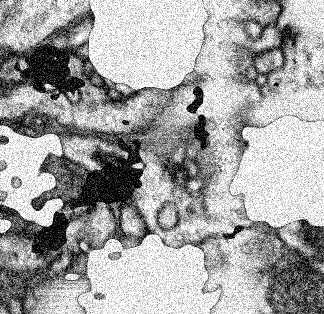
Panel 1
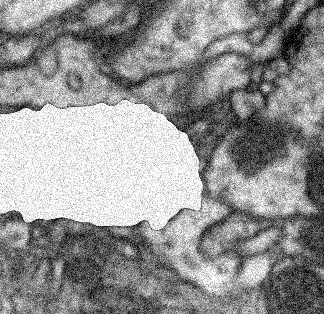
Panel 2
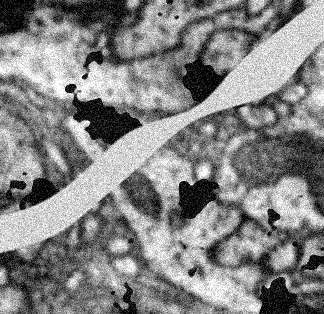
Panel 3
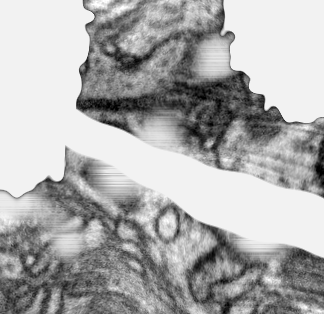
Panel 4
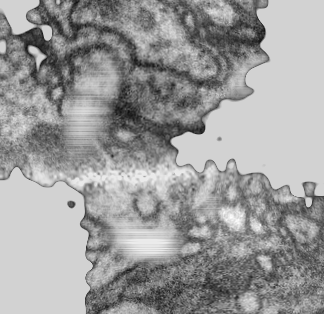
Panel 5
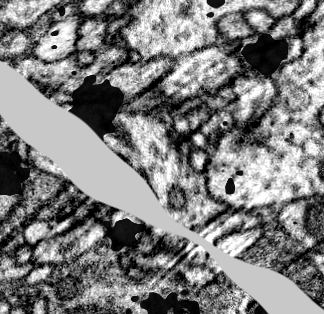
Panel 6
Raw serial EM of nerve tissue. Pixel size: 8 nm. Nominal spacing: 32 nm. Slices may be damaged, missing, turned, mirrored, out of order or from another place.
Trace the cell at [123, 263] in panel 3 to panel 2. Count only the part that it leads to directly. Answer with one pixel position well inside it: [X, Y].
[125, 247]

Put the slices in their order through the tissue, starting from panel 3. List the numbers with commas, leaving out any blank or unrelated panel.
3, 5, 2, 4, 1, 6

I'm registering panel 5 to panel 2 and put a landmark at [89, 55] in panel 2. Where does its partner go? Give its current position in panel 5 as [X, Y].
[243, 59]

